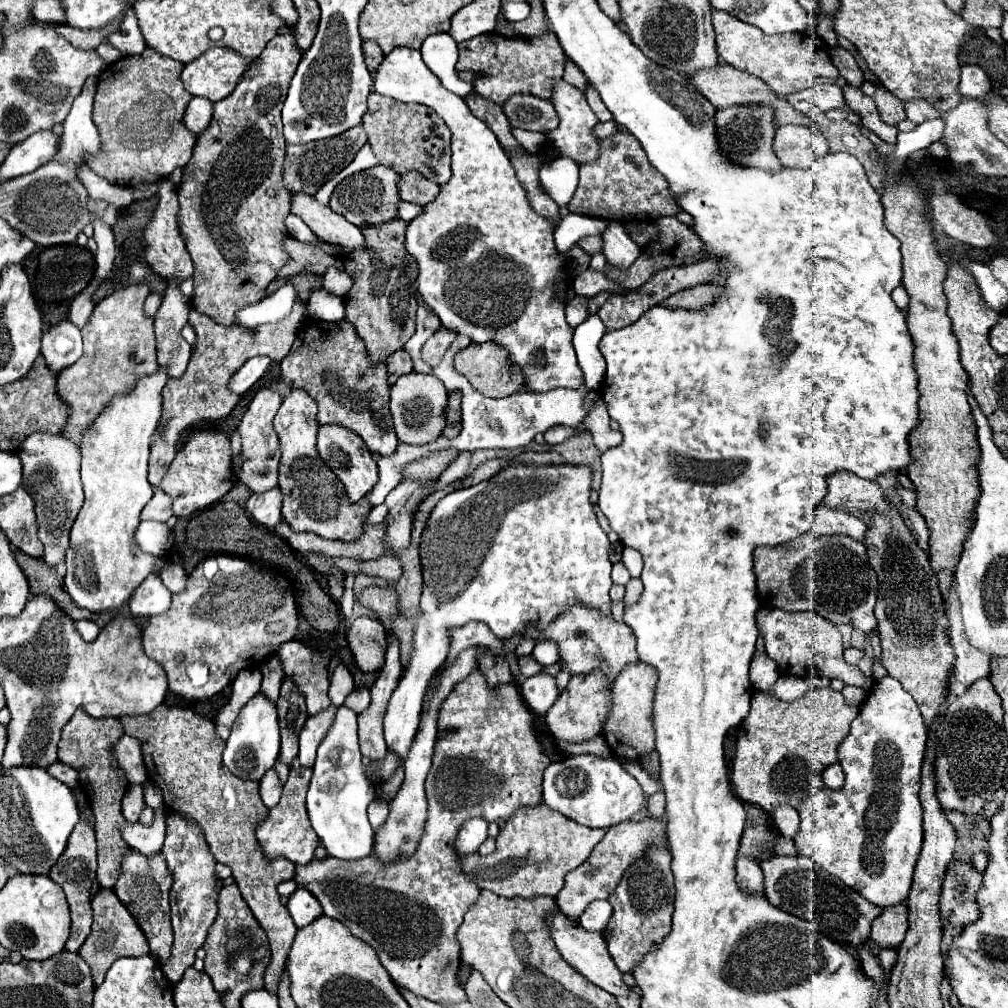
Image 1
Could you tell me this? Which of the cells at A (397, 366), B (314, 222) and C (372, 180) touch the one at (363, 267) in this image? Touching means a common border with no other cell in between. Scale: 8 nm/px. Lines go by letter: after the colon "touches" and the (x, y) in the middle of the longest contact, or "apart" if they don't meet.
A: touches (393, 351)
B: touches (363, 240)
C: touches (383, 221)

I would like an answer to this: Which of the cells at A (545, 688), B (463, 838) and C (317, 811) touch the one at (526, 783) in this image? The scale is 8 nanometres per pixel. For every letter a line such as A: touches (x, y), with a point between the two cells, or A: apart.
A: touches (526, 702)
B: touches (462, 825)
C: touches (348, 859)

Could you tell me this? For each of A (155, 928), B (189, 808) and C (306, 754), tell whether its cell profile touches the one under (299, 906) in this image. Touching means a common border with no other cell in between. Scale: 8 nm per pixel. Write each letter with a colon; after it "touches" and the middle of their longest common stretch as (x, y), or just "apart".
A: apart
B: touches (291, 917)
C: apart

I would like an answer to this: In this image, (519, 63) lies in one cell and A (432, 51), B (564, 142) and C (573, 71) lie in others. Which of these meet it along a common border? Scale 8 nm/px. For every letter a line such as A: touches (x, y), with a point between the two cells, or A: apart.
A: touches (457, 59)
B: touches (551, 85)
C: touches (563, 66)

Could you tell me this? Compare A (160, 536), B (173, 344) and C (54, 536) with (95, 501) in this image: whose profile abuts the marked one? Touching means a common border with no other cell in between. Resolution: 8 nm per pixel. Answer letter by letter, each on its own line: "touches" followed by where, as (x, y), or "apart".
A: touches (138, 544)
B: touches (167, 369)
C: touches (82, 502)

